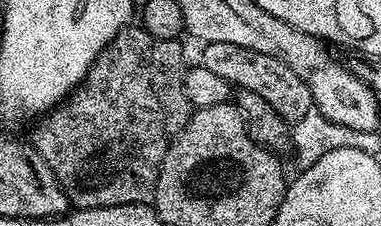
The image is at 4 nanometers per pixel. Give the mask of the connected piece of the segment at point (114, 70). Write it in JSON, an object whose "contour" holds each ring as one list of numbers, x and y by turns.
{"contour":[[140,25,124,27,99,53,83,82,38,122,42,123,31,139,32,146,55,173,74,208,131,205,152,196,163,157,191,114,187,93,183,93,187,67,181,64,181,45,175,39,151,37]]}

